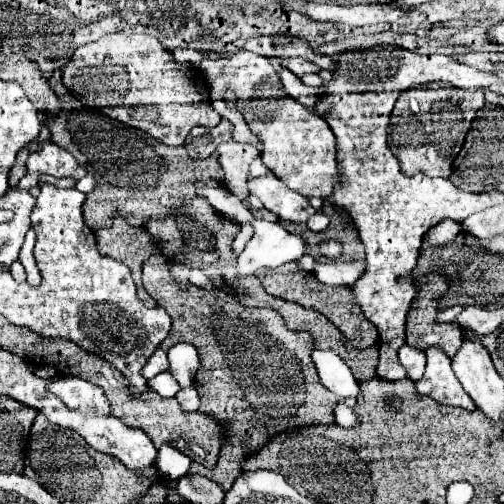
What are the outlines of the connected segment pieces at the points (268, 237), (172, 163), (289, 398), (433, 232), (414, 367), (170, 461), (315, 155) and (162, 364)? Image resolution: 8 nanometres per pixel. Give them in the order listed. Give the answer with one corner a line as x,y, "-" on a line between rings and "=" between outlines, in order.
255,220
255,234
237,258
239,272
257,272
259,268
276,268
289,262
297,262
305,254
305,242
299,236
289,234
279,222
=
61,70
49,78
49,86
63,104
63,112
47,122
51,140
71,152
77,162
95,178
95,188
91,194
87,194
83,204
85,224
93,232
109,228
115,216
123,216
129,226
145,226
149,218
165,220
171,210
181,208
189,200
197,198
199,188
223,188
223,170
217,162
217,154
207,160
191,160
185,146
165,146
149,134
125,126
99,110
93,110
93,118
75,118
73,114
85,110
85,106
63,86
=
169,258
145,260
143,286
149,292
149,296
155,298
157,304
169,312
173,322
171,332
161,342
161,346
167,350
169,344
191,342
203,358
195,380
195,388
201,398
199,412
205,412
207,416
221,422
221,426
225,426
225,442
219,452
217,468
213,470
203,468
199,474
211,478
223,488
223,492
227,492
235,482
235,478
243,472
239,464
247,456
251,456
257,448
261,448
265,442
269,442
275,434
297,426
333,424
333,408
339,404
339,398
333,396
333,392
329,392
317,378
317,368
313,366
311,360
313,336
309,332
289,330
285,326
283,316
273,308
243,306
235,296
219,288
205,290
199,286
187,286
187,290
181,290
181,286
177,286
177,280
169,274
169,266
171,266
=
439,222
437,226
433,226
427,234
427,244
431,248
437,246
445,246
449,242
453,242
457,238
457,234
461,232
461,224
459,222
=
403,344
399,350
399,362
403,364
403,368
407,370
407,374
413,382
421,380
421,376
425,372
425,352
423,350
417,350
417,348
411,348
409,344
=
165,444
165,446
159,448
157,466
159,466
159,470
161,470
163,476
167,476
171,480
177,480
179,476
185,476
189,472
191,458
185,456
183,452
179,452
177,448
=
267,98
267,100
245,100
239,104
239,110
253,134
257,134
263,144
265,152
261,154
263,164
281,180
285,182
293,192
305,196
305,198
329,198
333,194
333,178
337,178
337,144
333,142
333,132
329,130
329,124
319,116
313,114
313,110
307,110
299,102
291,98
=
157,348
153,352
153,356
147,360
147,364
141,368
141,374
143,374
143,378
149,380
149,378
153,378
153,376
157,376
161,372
167,372
167,370
169,370
167,352
163,348

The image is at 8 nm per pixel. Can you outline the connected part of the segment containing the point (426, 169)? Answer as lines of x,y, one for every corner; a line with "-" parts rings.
433,84
433,86
425,86
425,88
405,90
405,94
401,94
401,98
397,100
397,104
393,108
391,122
389,122
389,142
387,142
393,156
401,162
403,174
409,174
409,176
425,174
431,178
449,178
453,162
471,128
471,122
473,122
477,110
483,106
485,106
483,90
459,90
449,84

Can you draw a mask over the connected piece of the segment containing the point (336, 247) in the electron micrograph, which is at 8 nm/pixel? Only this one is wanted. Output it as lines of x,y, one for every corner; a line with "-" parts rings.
327,240
319,246
319,252
321,252
321,256
325,256
329,260
335,260
335,258
341,256
341,244
337,240

